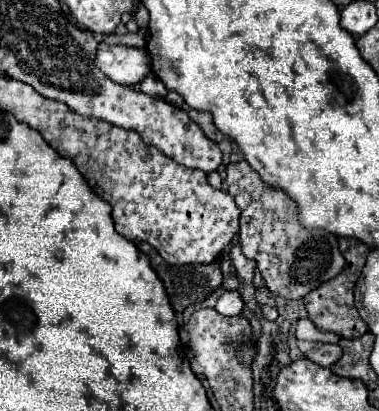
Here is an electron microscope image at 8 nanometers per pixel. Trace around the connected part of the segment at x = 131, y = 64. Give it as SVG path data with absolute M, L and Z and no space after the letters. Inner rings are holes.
M111 46L109 50L113 52L115 60L109 66L105 66L103 72L105 76L113 78L113 82L135 86L151 74L149 54L145 50L129 48L129 46Z

